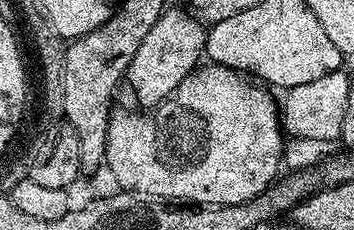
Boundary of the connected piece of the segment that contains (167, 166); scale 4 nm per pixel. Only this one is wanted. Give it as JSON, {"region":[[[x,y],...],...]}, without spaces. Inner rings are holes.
{"region":[[[200,66],[187,75],[185,81],[181,81],[181,85],[177,85],[177,89],[173,92],[170,99],[163,100],[154,113],[140,113],[138,110],[135,110],[136,112],[116,110],[112,114],[111,124],[109,125],[109,137],[107,138],[106,170],[111,170],[112,177],[120,183],[118,186],[122,190],[134,191],[136,195],[160,201],[174,201],[179,205],[220,207],[221,205],[241,205],[245,201],[255,199],[260,193],[266,191],[272,183],[276,182],[277,176],[281,171],[281,164],[284,162],[285,132],[281,126],[281,107],[277,101],[275,104],[275,99],[270,93],[272,94],[266,86],[260,85],[258,82],[252,81],[248,76],[228,67]]]}

